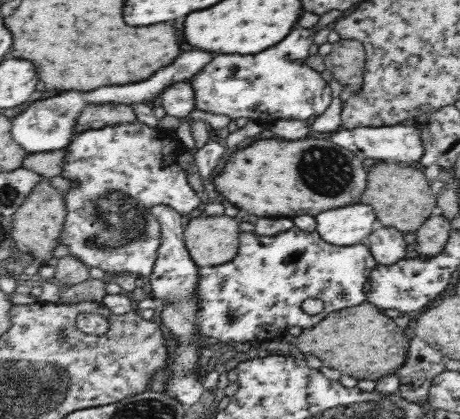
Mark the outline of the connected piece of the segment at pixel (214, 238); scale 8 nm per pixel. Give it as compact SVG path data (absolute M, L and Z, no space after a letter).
M198 213L191 215L189 217L189 222L186 224L186 227L183 232L183 239L185 240L186 248L192 257L192 260L199 267L209 267L209 266L218 266L219 264L224 264L230 262L239 251L239 242L240 239L238 236L241 235L239 222L236 222L234 218L226 218L226 216L204 216Z

